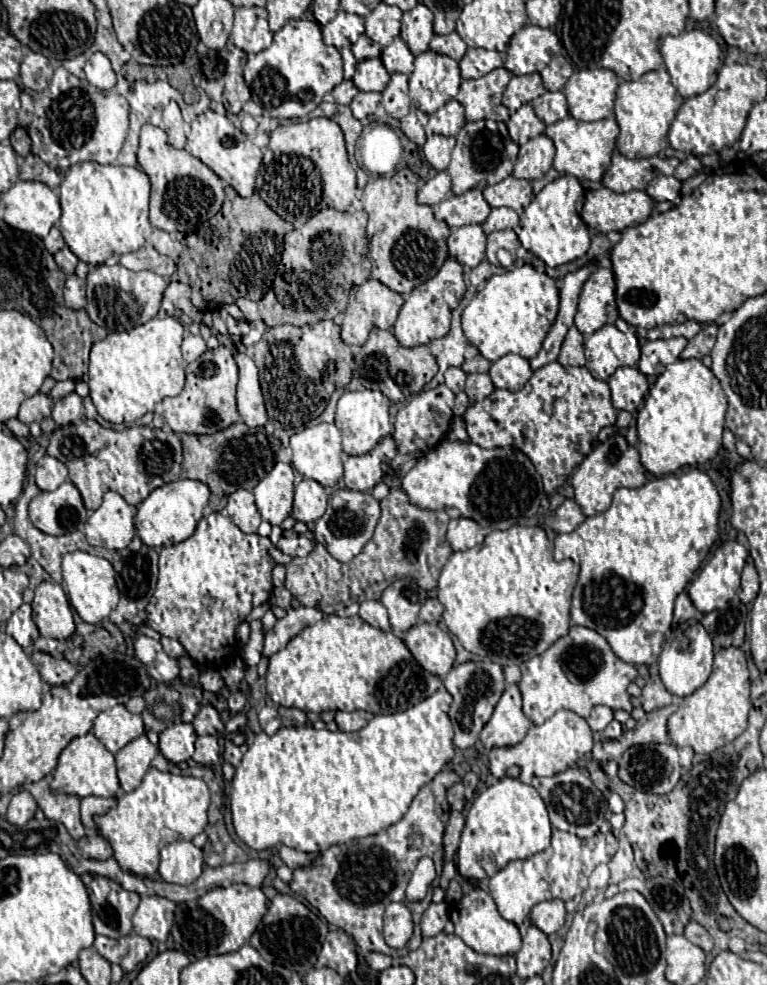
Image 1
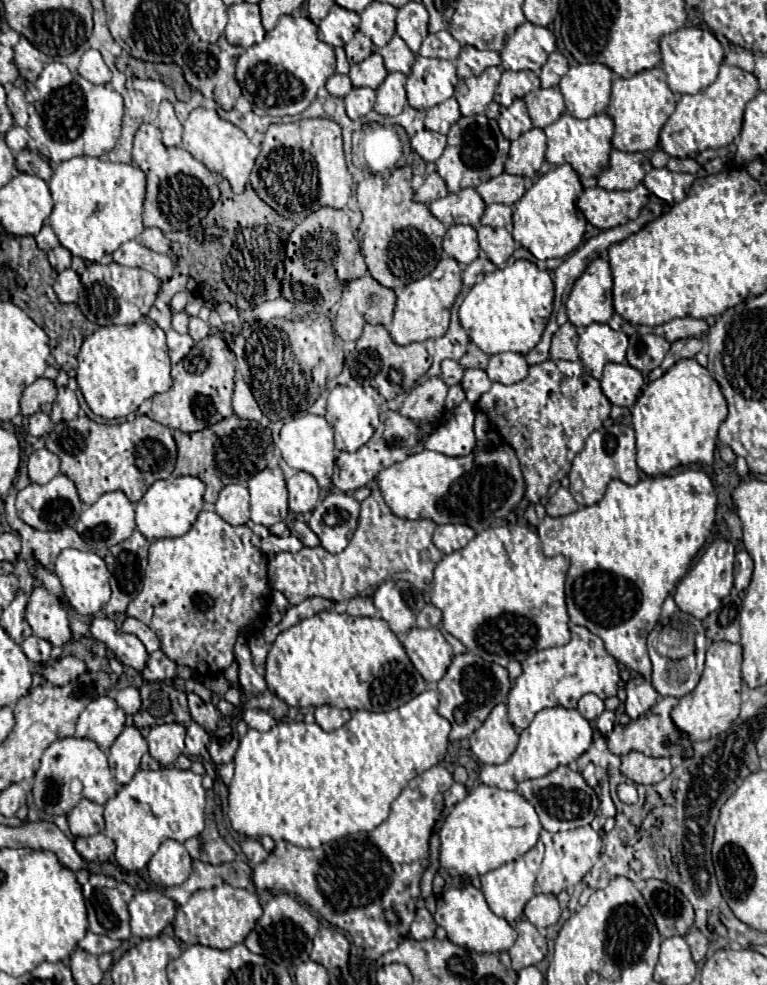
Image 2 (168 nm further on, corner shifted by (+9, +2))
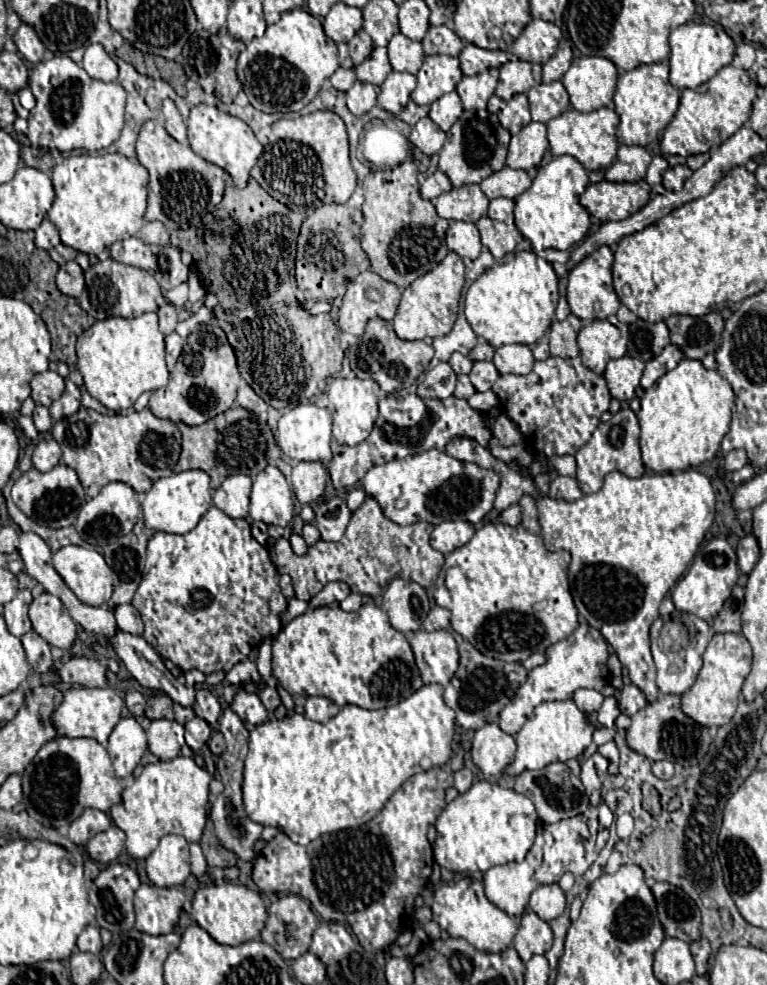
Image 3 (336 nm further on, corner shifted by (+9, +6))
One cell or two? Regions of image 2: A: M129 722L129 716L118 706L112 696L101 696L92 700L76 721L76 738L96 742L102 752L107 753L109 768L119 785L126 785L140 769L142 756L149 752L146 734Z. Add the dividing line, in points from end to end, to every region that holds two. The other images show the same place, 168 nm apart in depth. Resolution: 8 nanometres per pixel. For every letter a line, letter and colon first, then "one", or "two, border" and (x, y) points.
A: two, border (128, 723), (113, 740), (108, 752)

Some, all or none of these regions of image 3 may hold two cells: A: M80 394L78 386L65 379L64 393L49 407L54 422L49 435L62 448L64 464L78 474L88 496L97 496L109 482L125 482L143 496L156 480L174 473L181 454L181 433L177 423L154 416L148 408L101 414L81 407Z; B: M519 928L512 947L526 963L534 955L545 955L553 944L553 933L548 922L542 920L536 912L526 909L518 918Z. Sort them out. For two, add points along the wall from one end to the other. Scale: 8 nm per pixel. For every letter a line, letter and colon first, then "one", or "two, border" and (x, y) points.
A: two, border (81, 407), (67, 417), (60, 418), (54, 422)
B: one

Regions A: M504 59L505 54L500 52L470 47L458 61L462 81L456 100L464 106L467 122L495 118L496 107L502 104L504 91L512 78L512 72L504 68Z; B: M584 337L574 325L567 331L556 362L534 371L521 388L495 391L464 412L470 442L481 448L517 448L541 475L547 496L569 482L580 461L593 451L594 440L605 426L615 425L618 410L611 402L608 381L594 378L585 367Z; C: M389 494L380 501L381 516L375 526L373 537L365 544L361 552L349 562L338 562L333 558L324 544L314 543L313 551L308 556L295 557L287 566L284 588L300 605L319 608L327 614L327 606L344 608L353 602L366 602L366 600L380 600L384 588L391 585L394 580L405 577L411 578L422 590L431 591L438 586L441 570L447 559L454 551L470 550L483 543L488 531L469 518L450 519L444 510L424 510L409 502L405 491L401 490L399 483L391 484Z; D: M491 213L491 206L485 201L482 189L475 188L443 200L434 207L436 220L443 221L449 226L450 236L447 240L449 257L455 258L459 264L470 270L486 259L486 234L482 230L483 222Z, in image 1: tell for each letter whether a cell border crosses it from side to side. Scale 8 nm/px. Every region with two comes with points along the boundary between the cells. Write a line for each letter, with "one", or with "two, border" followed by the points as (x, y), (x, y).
A: two, border (503, 67), (496, 67), (479, 77), (462, 79)
B: two, border (556, 362), (558, 361), (563, 365), (584, 366)
C: two, border (450, 519), (445, 530), (445, 536), (453, 551)
D: two, border (481, 225), (471, 223), (455, 227), (451, 230)

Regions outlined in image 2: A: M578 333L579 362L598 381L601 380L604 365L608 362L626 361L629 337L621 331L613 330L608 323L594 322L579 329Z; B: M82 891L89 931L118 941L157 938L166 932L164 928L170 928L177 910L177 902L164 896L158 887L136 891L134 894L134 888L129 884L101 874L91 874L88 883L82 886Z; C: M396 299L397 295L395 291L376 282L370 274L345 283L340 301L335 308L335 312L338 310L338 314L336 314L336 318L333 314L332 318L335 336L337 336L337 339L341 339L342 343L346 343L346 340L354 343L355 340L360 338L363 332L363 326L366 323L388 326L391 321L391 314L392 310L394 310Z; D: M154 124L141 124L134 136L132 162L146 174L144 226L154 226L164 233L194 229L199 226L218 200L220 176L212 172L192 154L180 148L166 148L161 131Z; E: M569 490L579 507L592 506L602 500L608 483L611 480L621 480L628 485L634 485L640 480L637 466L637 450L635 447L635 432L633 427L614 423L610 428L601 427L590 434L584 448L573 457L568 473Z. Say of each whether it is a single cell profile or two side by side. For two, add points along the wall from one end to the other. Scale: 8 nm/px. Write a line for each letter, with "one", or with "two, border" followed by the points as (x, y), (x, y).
A: one
B: two, border (134, 894), (127, 903), (128, 922), (132, 937)
C: one
D: one
E: one

